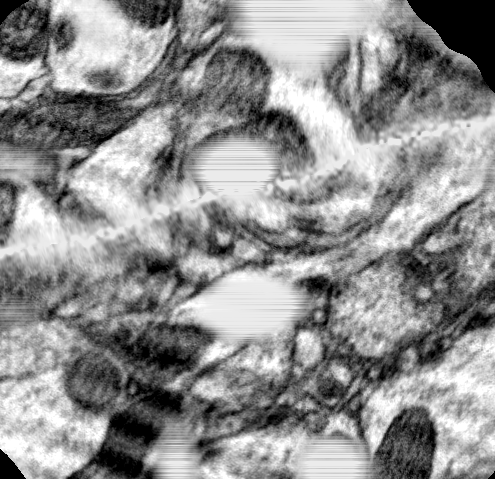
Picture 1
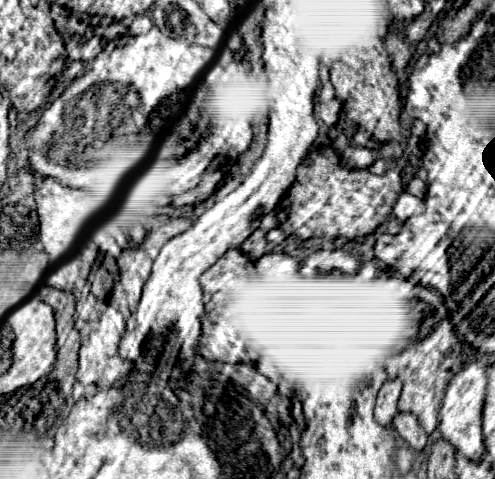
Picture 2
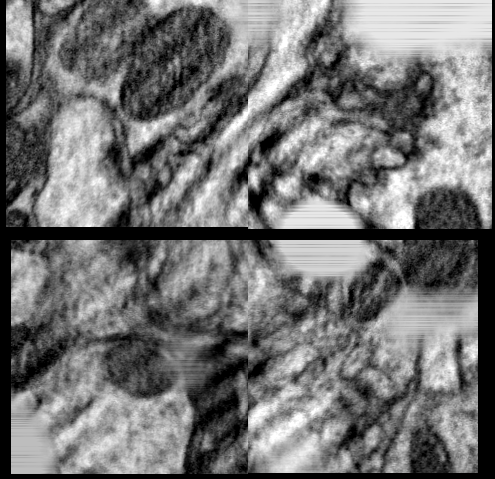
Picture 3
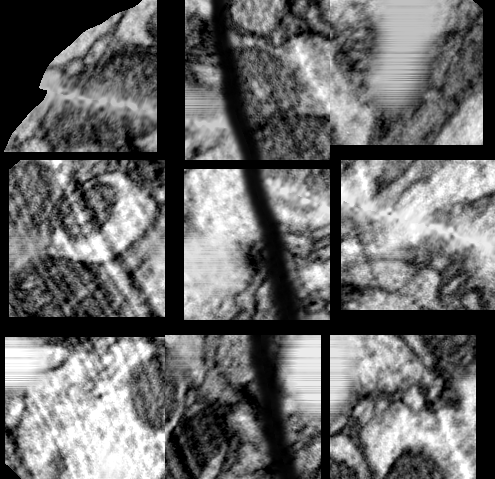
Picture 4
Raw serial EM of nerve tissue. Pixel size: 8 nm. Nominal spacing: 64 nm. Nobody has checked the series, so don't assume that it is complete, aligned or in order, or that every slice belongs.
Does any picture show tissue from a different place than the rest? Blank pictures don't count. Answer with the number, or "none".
none

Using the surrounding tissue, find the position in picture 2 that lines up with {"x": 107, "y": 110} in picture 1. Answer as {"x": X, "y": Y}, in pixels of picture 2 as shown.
{"x": 10, "y": 209}

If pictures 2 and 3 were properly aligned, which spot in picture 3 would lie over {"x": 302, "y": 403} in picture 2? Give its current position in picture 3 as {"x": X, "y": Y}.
{"x": 260, "y": 362}

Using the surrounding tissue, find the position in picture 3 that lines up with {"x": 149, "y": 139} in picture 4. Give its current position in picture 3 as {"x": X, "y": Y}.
{"x": 18, "y": 200}

